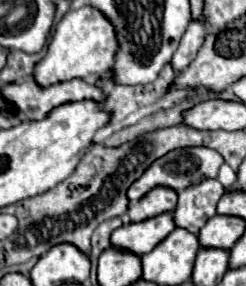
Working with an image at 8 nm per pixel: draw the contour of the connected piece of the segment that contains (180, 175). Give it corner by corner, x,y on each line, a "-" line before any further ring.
184,147
184,149
174,149
166,155
162,155
160,159
156,159
144,173
140,179
136,179
130,187
128,187
128,199
130,203
136,203
136,199
144,197
150,189
158,187
158,185
164,185
164,187
170,187
174,191
182,191
190,185
196,185
200,183
200,179
206,179
206,177
216,177
218,173
218,167
224,163
222,155
214,149
208,149
208,147

